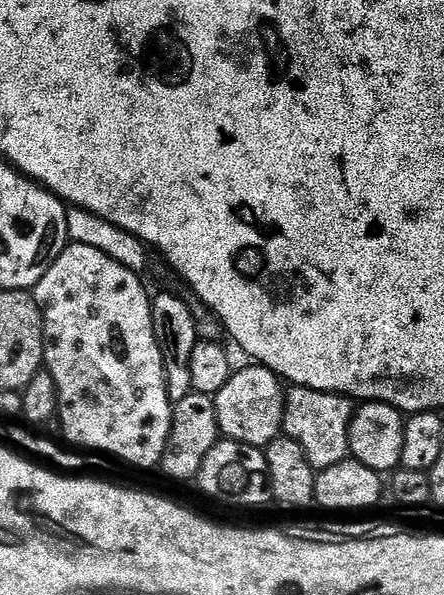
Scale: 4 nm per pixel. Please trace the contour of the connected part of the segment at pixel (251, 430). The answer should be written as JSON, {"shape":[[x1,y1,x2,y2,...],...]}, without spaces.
{"shape":[[262,366,243,368,213,397,219,431,228,440,266,449,285,428,285,388,274,372]]}

